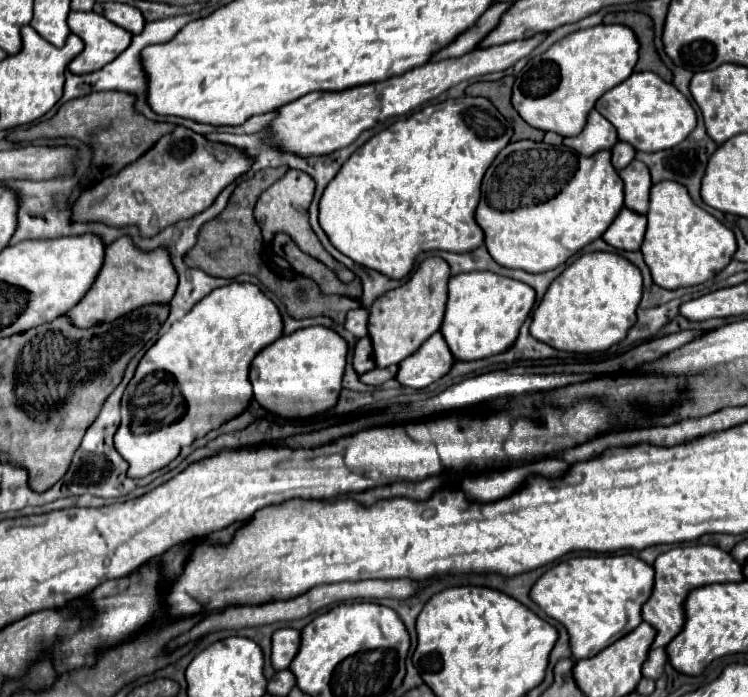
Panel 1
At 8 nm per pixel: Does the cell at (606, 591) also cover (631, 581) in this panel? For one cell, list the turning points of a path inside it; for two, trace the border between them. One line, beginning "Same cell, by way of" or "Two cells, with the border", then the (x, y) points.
Same cell, by way of (615, 588)

